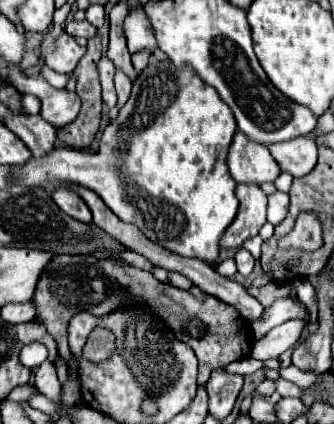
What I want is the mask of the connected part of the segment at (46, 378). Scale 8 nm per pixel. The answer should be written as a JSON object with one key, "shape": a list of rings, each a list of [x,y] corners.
{"shape":[[[44,361],[36,371],[36,387],[42,395],[50,397],[56,403],[60,401],[60,381],[56,377],[56,365],[52,361]]]}

